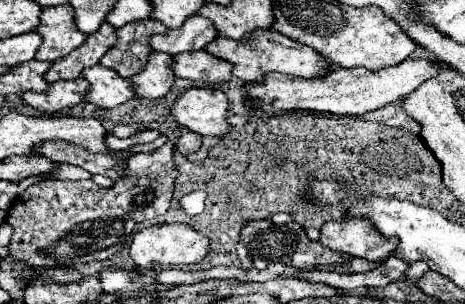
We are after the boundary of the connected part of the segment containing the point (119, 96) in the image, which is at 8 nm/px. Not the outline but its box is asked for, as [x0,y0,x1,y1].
[82,65,136,109]

